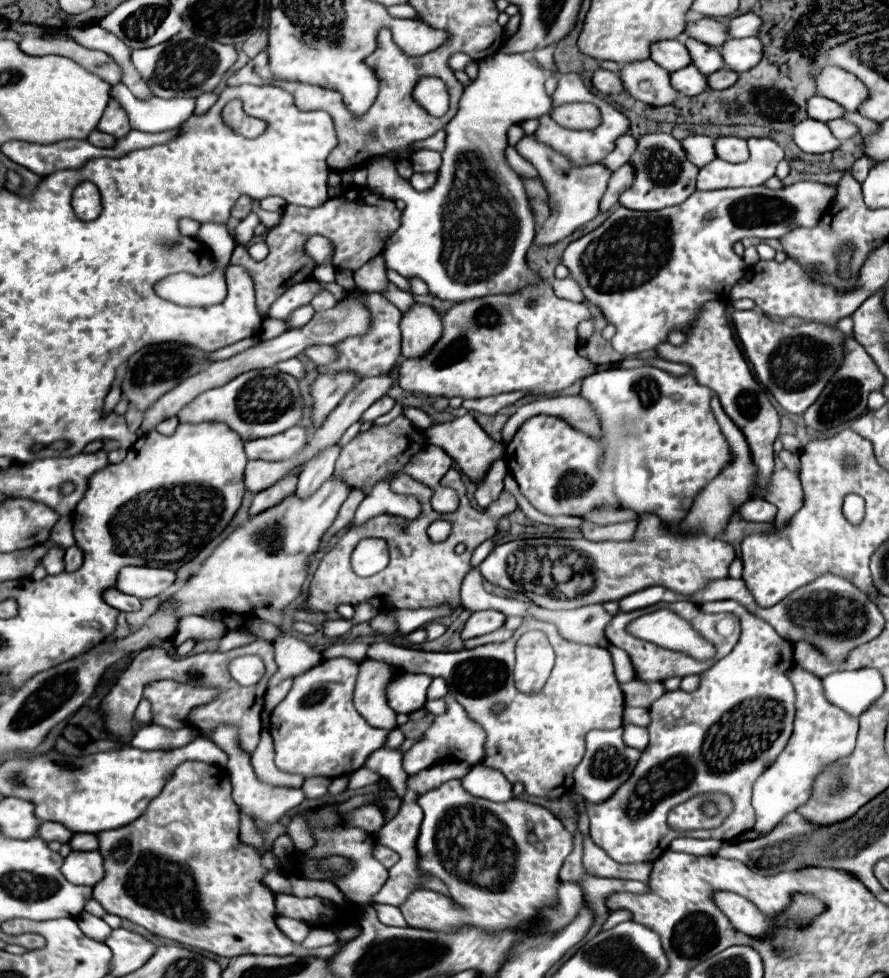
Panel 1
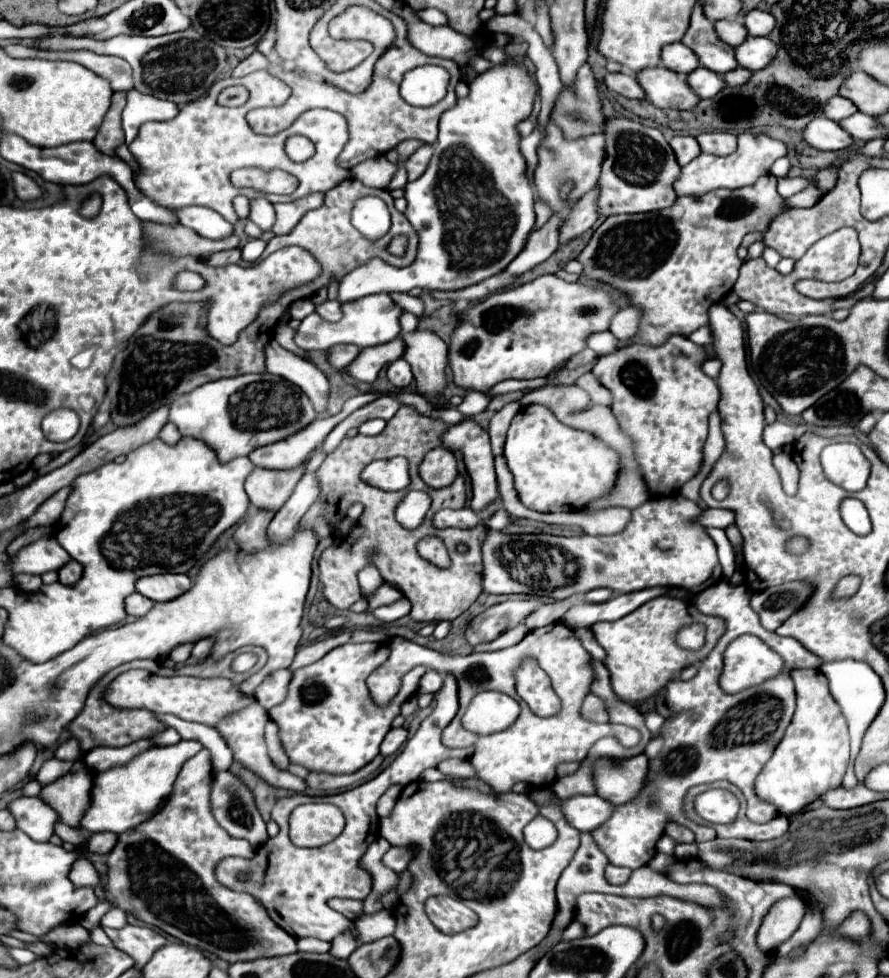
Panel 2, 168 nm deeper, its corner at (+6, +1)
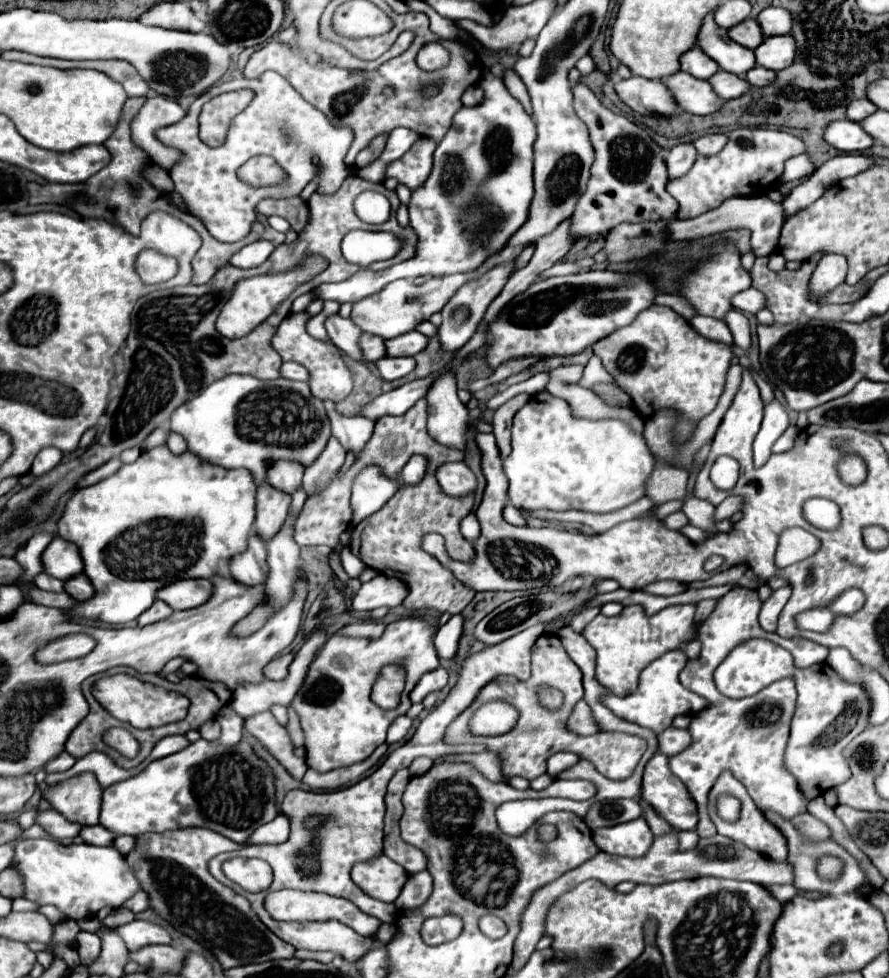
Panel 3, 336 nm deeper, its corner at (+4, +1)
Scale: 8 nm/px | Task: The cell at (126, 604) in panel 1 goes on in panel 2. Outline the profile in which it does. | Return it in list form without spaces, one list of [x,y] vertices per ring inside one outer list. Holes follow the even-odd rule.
[[[132,593],[132,595],[128,595],[128,599],[126,599],[124,605],[126,605],[126,613],[128,615],[142,617],[154,603],[150,599],[146,599],[144,595],[140,595],[140,593]]]

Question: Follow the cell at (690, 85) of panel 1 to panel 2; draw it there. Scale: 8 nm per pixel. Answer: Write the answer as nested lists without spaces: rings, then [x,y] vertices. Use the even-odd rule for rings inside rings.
[[[696,67],[696,71],[688,73],[686,77],[688,77],[692,91],[696,91],[696,95],[700,95],[700,99],[714,97],[724,87],[722,75],[710,71],[710,69],[704,69],[704,67]]]

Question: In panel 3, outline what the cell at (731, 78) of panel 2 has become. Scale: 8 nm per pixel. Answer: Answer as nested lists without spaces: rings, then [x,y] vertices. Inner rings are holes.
[[[754,67],[746,73],[746,79],[756,87],[764,87],[764,85],[770,85],[776,79],[776,71],[770,71],[770,69],[764,69],[764,67]]]

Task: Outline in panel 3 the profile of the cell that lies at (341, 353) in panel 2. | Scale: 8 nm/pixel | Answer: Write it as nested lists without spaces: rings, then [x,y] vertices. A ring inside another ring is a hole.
[[[364,333],[362,339],[360,339],[360,347],[362,347],[362,353],[366,355],[364,359],[368,359],[368,361],[376,361],[376,359],[380,359],[380,357],[386,355],[384,339],[378,337],[378,335]]]

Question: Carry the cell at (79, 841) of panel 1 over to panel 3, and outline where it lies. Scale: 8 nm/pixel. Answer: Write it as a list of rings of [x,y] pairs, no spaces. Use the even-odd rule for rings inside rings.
[[[120,835],[114,839],[114,847],[118,847],[120,851],[124,851],[124,855],[128,855],[134,849],[134,841],[136,841],[136,837],[132,837],[132,835]]]

